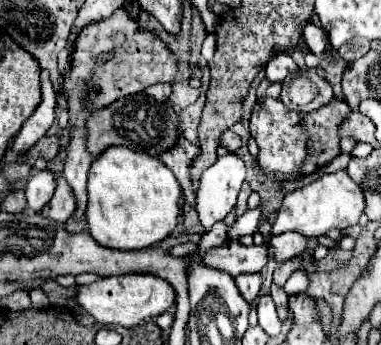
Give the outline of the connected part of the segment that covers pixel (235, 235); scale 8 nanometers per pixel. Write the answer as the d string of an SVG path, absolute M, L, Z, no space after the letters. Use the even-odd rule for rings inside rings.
M255 208L255 210L247 210L243 216L239 216L231 226L229 226L229 234L227 238L229 240L235 240L239 242L245 234L253 234L259 226L259 220L263 216L263 208Z

